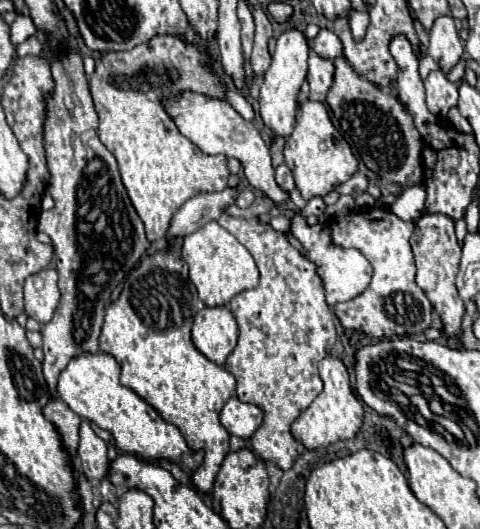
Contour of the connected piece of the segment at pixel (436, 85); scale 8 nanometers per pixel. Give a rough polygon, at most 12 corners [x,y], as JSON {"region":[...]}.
{"region":[[441,70],[425,80],[427,108],[445,118],[457,106],[459,82]]}

